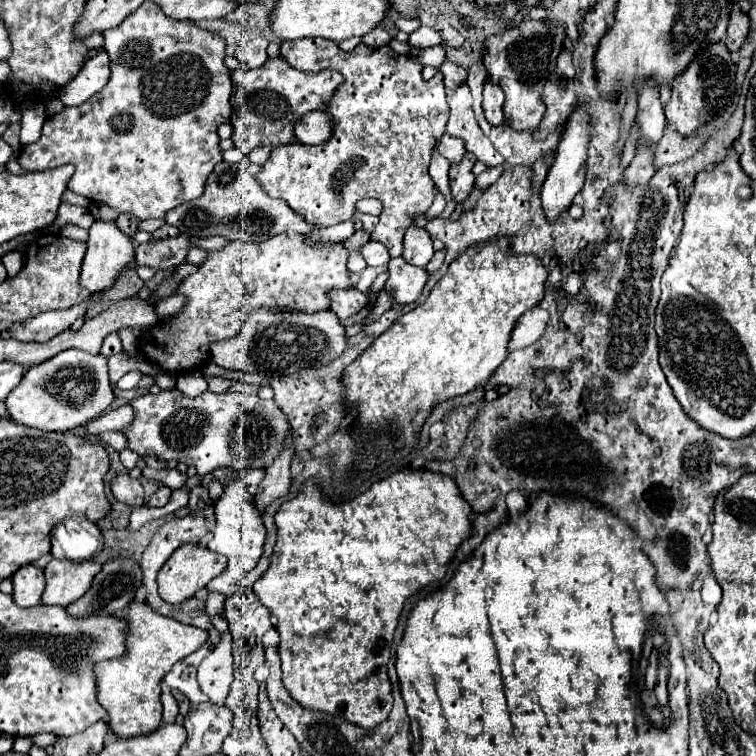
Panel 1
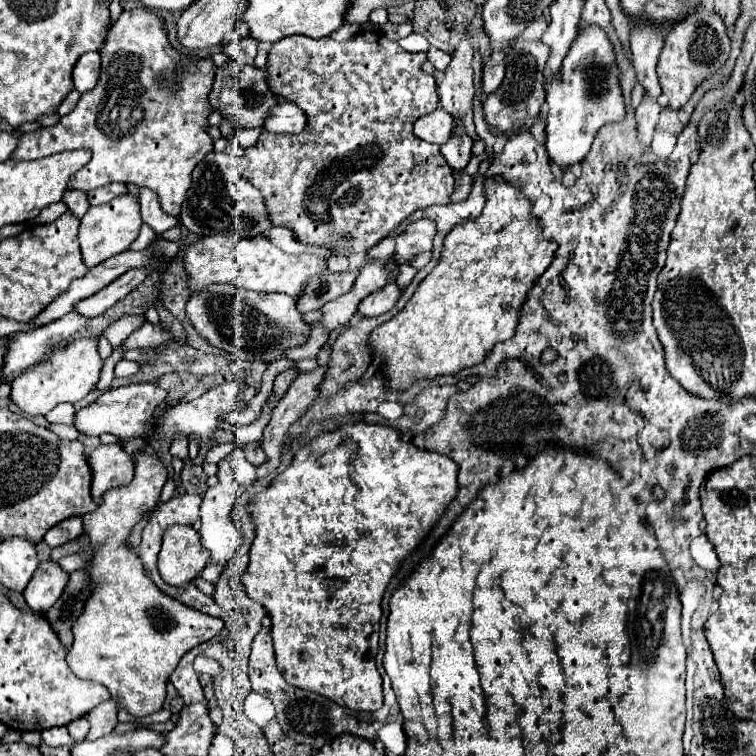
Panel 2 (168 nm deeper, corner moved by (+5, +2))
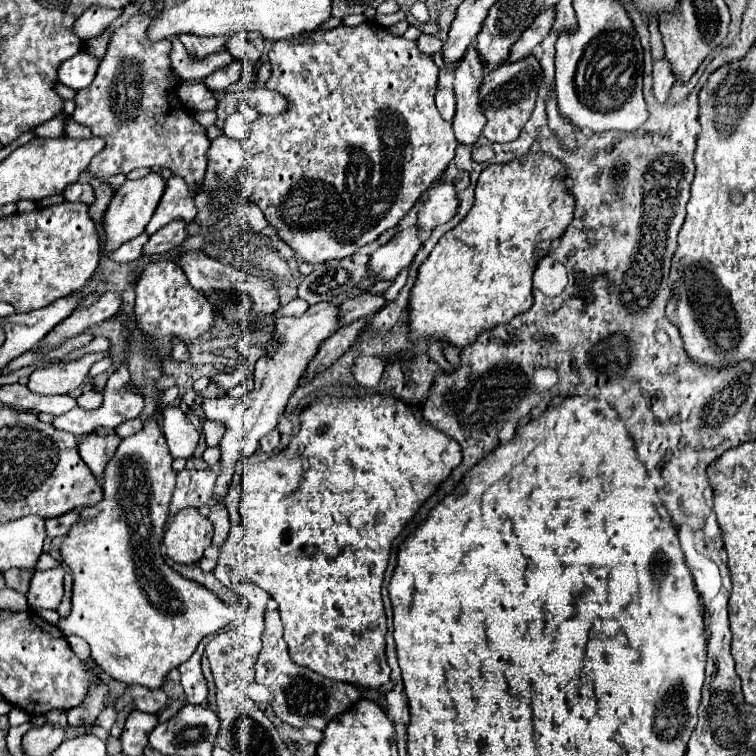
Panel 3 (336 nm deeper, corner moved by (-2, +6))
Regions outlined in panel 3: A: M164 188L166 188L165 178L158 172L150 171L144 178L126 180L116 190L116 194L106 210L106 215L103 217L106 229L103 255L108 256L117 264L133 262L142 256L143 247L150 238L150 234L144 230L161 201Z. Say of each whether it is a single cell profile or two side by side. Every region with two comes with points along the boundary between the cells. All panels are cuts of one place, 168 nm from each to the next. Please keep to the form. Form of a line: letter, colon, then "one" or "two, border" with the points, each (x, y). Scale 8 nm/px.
A: two, border (144, 231), (121, 243), (106, 255)

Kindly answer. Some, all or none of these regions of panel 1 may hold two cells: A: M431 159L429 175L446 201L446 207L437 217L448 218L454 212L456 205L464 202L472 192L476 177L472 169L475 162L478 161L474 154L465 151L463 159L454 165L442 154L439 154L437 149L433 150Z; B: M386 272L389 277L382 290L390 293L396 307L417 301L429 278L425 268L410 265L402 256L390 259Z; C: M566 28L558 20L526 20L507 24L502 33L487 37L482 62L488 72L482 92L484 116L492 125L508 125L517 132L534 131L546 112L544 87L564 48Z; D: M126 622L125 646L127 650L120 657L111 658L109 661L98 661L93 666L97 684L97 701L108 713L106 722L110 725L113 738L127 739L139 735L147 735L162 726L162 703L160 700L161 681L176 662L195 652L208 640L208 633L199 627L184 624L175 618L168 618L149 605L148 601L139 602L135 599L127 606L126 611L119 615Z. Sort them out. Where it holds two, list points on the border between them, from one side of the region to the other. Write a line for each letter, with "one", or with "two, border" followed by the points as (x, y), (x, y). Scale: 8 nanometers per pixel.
A: two, border (452, 163), (448, 168), (447, 176), (450, 187), (449, 191), (456, 204)
B: one
C: two, border (488, 79), (494, 81), (502, 89), (504, 96), (503, 117), (506, 124)
D: one

